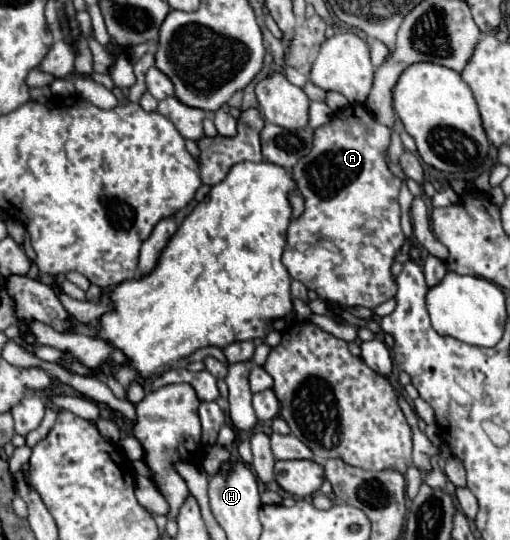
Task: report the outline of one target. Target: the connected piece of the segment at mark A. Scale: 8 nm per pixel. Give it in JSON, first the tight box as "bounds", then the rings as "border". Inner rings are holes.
{"bounds":[282,105,406,307],"border":[[[348,105],[338,113],[340,115],[334,115],[330,123],[314,129],[314,145],[310,153],[292,169],[296,189],[304,197],[304,213],[290,221],[282,263],[292,279],[302,281],[308,289],[316,291],[320,299],[334,301],[344,307],[378,307],[380,303],[392,299],[398,289],[396,279],[392,277],[392,263],[406,241],[400,227],[398,205],[402,181],[390,173],[384,161],[390,145],[390,129],[378,125],[364,105]],[[306,223],[312,223],[310,229],[300,229],[306,227]],[[322,241],[332,241],[340,253],[328,251],[320,245]]]}

